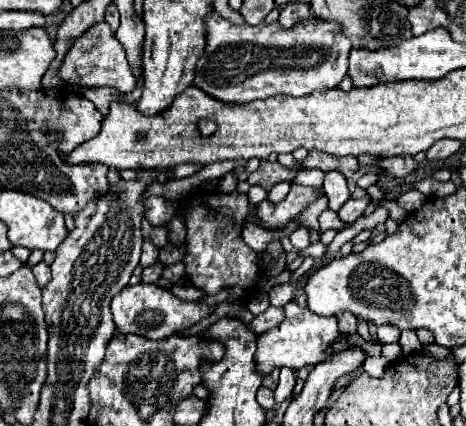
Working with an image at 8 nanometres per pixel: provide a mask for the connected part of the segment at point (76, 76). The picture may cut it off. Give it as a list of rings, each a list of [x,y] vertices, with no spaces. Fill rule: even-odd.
[[[107,22],[91,26],[89,30],[85,30],[85,34],[79,40],[75,40],[75,44],[71,46],[69,54],[61,64],[59,76],[67,82],[79,82],[85,88],[113,86],[121,92],[131,92],[135,88],[135,76],[131,72],[131,66],[127,64],[125,50],[121,42],[115,38],[115,34],[111,32]]]

